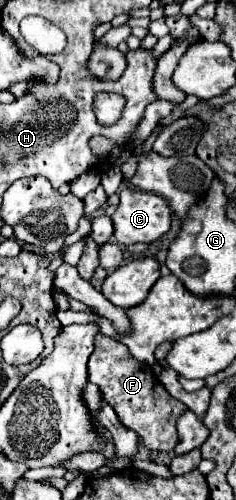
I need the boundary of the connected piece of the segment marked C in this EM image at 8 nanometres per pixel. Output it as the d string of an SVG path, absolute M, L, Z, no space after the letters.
M124 188L120 190L120 204L112 222L118 244L150 244L170 230L170 208L158 194Z

